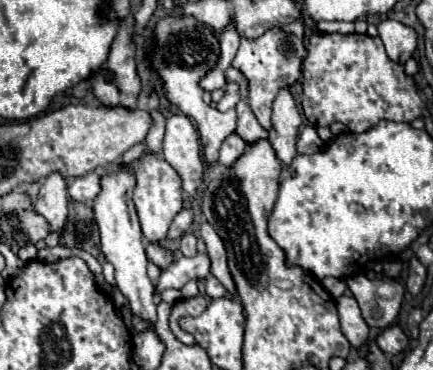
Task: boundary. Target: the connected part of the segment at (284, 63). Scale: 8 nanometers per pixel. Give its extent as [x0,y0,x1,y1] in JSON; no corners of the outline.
[231,21,305,129]

